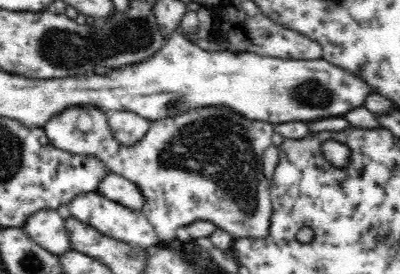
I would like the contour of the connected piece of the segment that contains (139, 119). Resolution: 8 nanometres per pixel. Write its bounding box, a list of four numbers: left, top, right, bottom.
[106,110,149,146]

